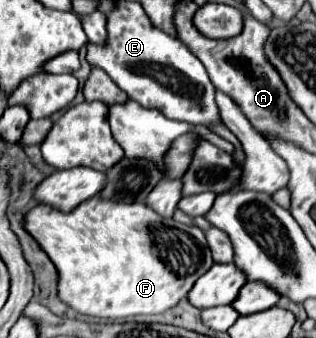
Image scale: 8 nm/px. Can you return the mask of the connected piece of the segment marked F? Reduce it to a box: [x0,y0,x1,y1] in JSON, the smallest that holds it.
[25,196,213,318]

